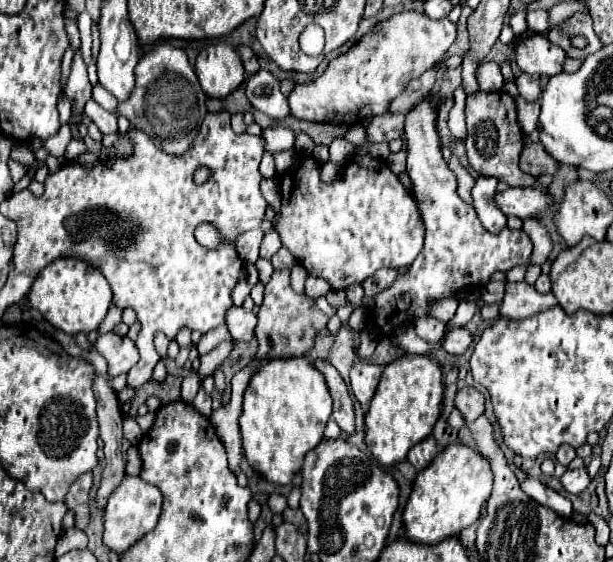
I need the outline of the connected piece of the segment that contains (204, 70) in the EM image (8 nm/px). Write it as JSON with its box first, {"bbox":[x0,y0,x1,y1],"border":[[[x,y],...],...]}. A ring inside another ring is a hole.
{"bbox":[195,44,245,98],"border":[[[213,44],[201,50],[195,60],[195,72],[209,98],[225,98],[245,78],[239,54],[227,44]]]}

